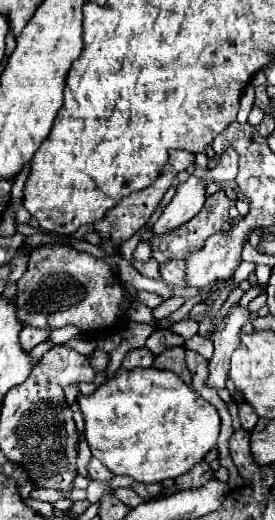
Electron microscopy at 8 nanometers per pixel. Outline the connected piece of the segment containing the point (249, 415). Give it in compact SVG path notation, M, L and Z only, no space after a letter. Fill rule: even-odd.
M239 404L239 420L241 420L241 426L243 428L247 428L247 430L253 430L253 426L257 424L257 420L259 420L259 416L257 416L257 412L249 406L249 404Z

